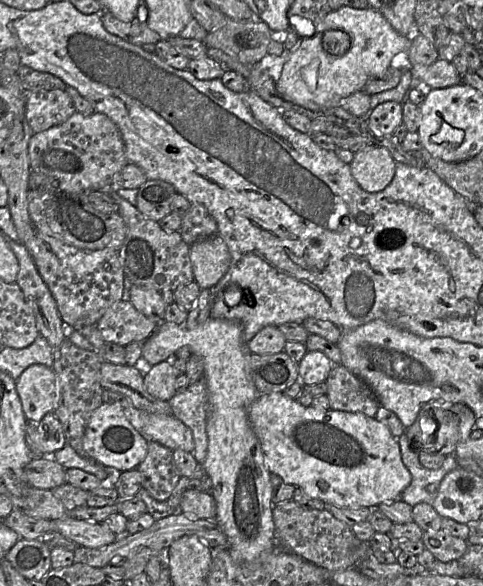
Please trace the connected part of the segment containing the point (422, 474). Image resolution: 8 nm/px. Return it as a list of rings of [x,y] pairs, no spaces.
[[[405,434],[397,438],[402,462],[411,474],[411,482],[402,492],[400,501],[414,507],[419,503],[432,504],[444,477],[459,467],[456,457],[446,456],[442,466],[436,470],[424,468],[418,458],[418,450],[409,443]]]

